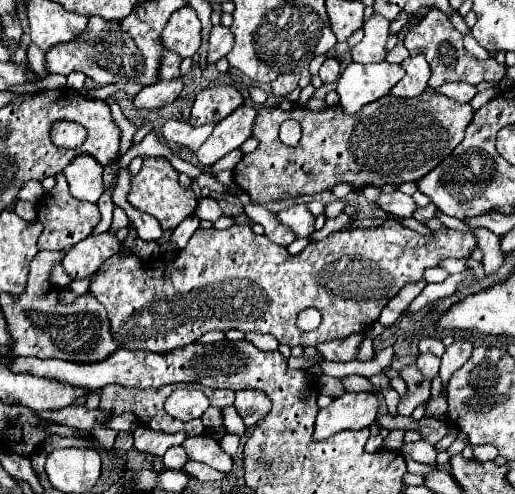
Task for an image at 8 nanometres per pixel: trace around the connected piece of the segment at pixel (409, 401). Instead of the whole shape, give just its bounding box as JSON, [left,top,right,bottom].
[398,364,430,416]

